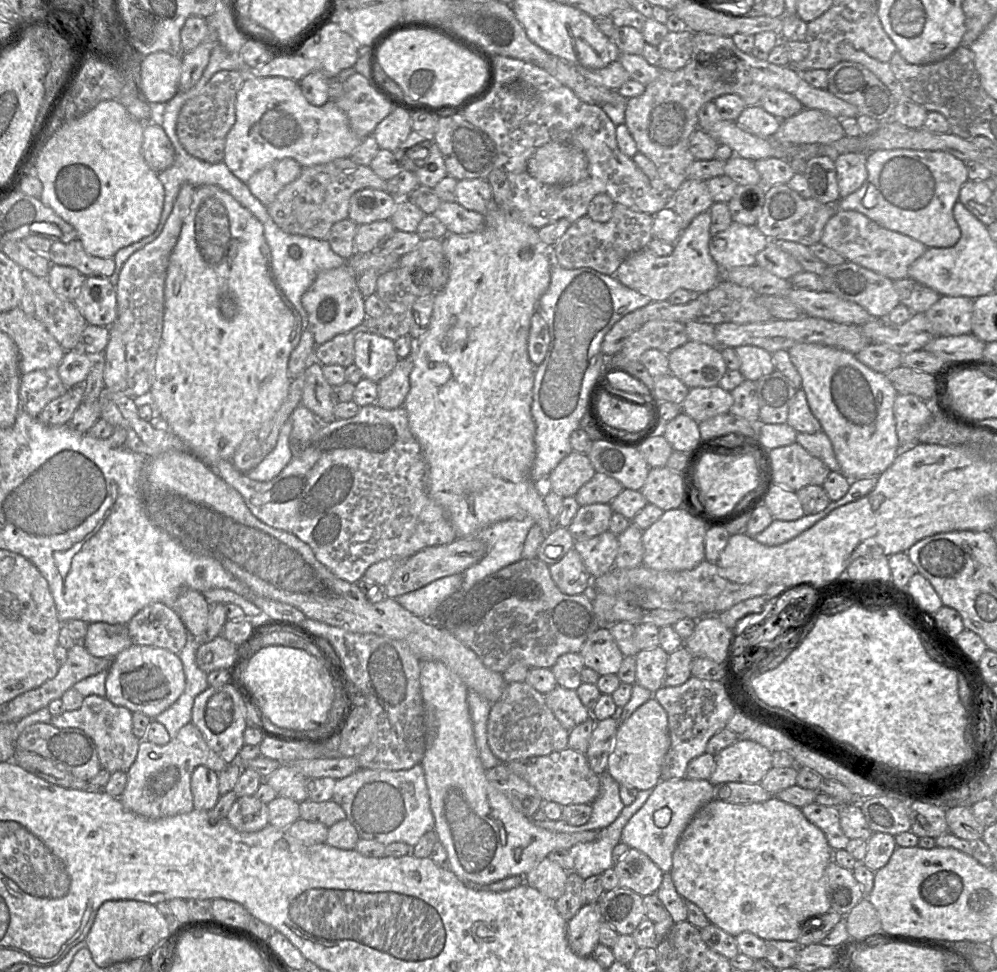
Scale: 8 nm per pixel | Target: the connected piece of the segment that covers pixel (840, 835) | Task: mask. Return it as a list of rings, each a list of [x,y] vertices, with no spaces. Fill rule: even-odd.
[[[816,802],[801,808],[804,816],[825,834],[832,850],[845,849],[849,838],[840,826],[840,811],[836,807],[820,805]]]

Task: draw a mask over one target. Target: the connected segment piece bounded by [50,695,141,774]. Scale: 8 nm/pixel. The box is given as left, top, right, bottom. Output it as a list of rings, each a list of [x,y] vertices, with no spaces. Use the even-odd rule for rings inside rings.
[[[86,696],[80,708],[52,716],[50,723],[57,728],[79,728],[85,731],[94,741],[101,767],[111,774],[116,771],[127,772],[136,759],[141,740],[132,731],[132,712],[114,705],[106,697]]]

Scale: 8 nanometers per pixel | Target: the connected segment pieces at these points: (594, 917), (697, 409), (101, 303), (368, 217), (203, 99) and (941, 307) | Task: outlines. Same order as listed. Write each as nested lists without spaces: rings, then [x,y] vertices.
[[[598,901],[584,904],[567,923],[568,944],[577,956],[591,956],[599,943],[599,925],[602,921]]]
[[[719,385],[709,388],[691,388],[681,404],[681,411],[700,423],[728,413],[733,403],[731,392]]]
[[[86,276],[73,302],[90,325],[109,328],[117,319],[116,290],[108,277]]]
[[[364,188],[351,196],[348,218],[357,225],[389,220],[397,200],[399,199],[386,191]]]
[[[218,71],[197,96],[184,103],[176,130],[182,146],[190,155],[211,163],[223,161],[226,136],[236,118],[236,95],[247,77],[240,71]]]
[[[941,296],[925,313],[934,336],[958,336],[972,330],[974,299]]]

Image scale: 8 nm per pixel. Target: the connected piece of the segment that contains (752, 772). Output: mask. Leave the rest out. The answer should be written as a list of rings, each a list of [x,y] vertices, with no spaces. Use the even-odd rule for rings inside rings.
[[[738,738],[714,756],[715,769],[709,778],[713,785],[722,782],[760,783],[773,767],[772,752],[760,743],[746,738]]]

